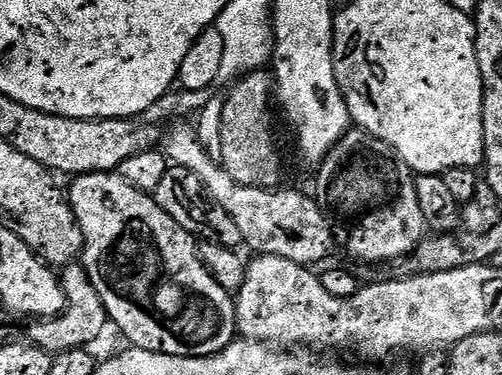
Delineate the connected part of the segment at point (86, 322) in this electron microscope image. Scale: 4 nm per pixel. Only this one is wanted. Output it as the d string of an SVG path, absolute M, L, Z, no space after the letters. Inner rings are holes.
M76 263L68 265L62 270L61 280L63 283L63 290L67 296L67 307L57 317L50 319L39 319L27 329L26 340L34 345L37 349L43 349L52 355L60 353L61 351L69 351L70 349L85 349L94 346L94 341L98 339L103 333L103 328L108 328L109 318L105 307L101 303L101 295L97 295L97 291L93 287L93 283L89 279L87 270L83 268L82 264Z

